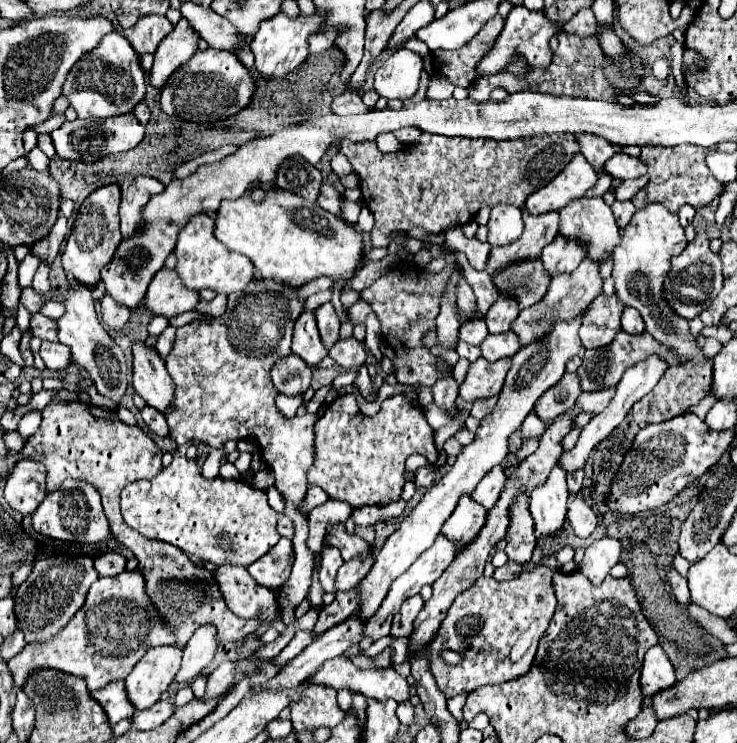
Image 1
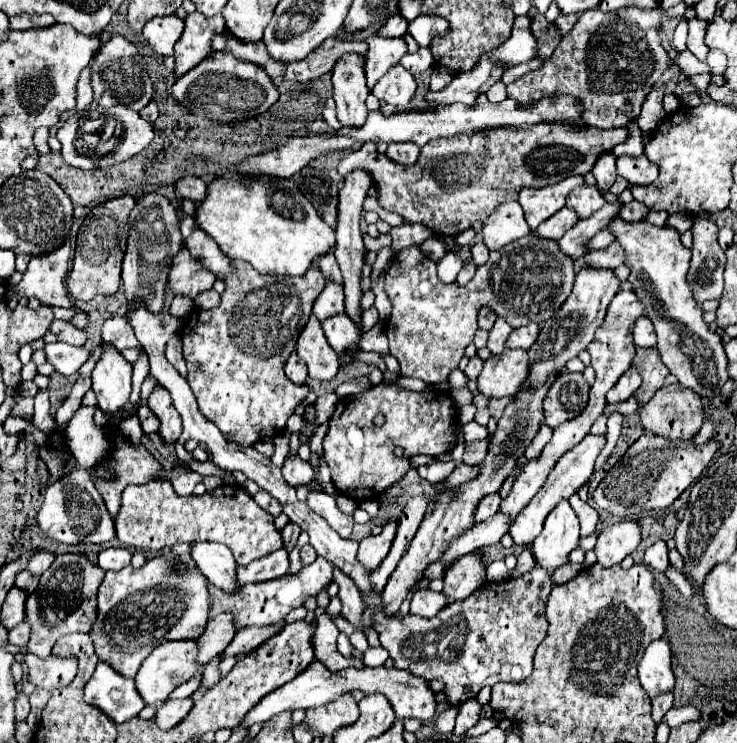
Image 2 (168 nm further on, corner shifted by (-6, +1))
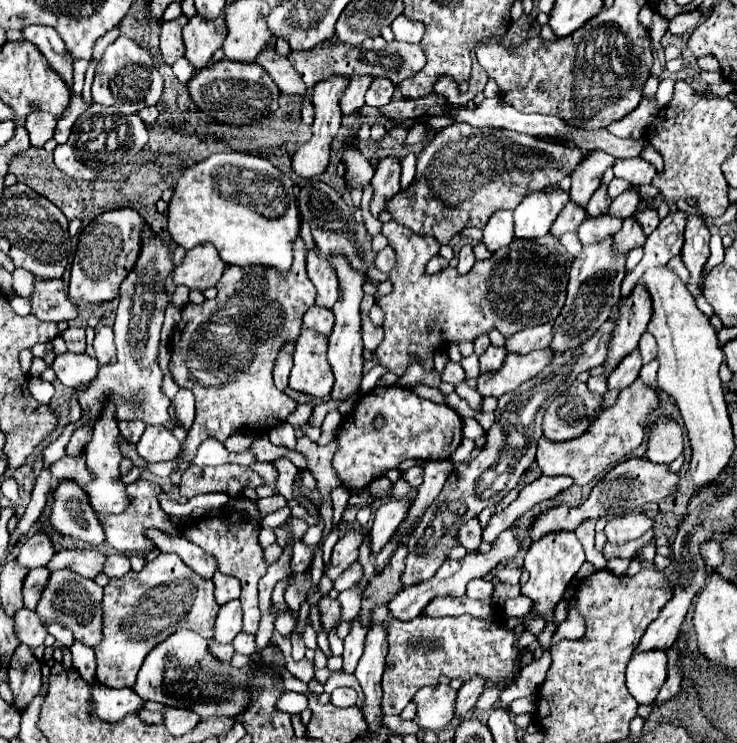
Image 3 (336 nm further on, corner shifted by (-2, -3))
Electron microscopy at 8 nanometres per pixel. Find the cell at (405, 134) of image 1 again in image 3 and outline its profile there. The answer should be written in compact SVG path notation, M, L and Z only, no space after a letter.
M385 158L379 162L377 172L371 180L373 200L369 204L369 210L375 218L379 216L379 212L385 210L385 202L399 192L399 172L401 164L395 158Z

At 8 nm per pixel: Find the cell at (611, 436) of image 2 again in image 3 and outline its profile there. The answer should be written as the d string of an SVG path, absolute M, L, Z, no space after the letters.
M633 350L609 374L609 388L615 388L615 390L627 388L639 376L639 368L641 368L641 356L639 356L639 350Z

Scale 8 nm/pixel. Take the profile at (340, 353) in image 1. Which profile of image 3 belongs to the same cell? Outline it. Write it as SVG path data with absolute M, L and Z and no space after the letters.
M309 306L305 316L303 316L303 324L315 332L321 332L325 336L329 336L331 328L333 328L333 312L329 308L323 306Z

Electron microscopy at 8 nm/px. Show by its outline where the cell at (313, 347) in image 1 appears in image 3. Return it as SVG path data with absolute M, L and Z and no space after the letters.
M305 328L301 332L301 336L297 338L297 346L295 346L295 364L293 364L293 370L289 376L289 388L303 392L307 396L313 396L313 398L329 396L329 392L333 388L333 372L331 372L331 366L325 356L327 346L329 346L329 336L323 336L309 328Z

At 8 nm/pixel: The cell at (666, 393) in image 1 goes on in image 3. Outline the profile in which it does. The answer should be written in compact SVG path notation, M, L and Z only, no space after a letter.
M661 416L651 432L647 460L655 464L671 464L683 452L683 430L677 422Z

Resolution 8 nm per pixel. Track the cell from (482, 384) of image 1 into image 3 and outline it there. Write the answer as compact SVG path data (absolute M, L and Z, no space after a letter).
M549 348L531 352L531 354L525 354L525 356L523 356L523 354L513 354L513 352L509 352L509 354L505 356L505 360L503 360L503 366L501 366L497 372L487 372L487 374L481 374L481 376L477 378L477 392L479 392L481 396L495 396L495 398L503 396L505 392L513 392L513 390L519 388L519 384L523 384L523 382L535 378L547 364L551 364L551 360L553 360L553 352L551 352Z

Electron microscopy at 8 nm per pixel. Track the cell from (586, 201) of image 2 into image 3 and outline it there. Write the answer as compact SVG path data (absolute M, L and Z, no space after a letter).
M587 152L583 162L577 164L577 168L571 172L571 202L577 202L585 208L585 204L589 202L589 198L593 196L593 192L599 188L601 178L605 174L607 168L611 168L615 164L615 158L609 156L607 152Z

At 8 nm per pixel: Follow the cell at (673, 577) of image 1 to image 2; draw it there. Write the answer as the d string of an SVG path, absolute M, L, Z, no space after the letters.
M657 541L644 554L644 562L657 572L665 573L669 566L669 550L664 541Z

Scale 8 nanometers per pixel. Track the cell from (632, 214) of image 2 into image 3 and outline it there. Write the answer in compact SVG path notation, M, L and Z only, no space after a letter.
M645 210L645 212L635 212L633 216L637 216L637 220L641 220L641 226L643 226L643 232L645 236L649 236L657 226L659 226L659 216L657 216L657 210Z

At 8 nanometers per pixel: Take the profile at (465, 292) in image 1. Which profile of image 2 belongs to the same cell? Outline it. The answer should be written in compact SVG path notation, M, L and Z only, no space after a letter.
M469 254L463 262L465 262L465 266L461 268L461 272L459 272L457 280L455 280L455 284L457 284L457 286L469 284L469 282L471 282L471 278L473 278L473 274L475 274L475 270L477 270L477 266L475 266L475 264L473 264L473 260L471 260L471 254Z

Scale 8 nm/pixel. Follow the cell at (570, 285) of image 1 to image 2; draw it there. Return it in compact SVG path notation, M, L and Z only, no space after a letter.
M611 242L603 250L591 250L583 258L583 266L585 268L599 268L599 270L615 270L619 264L623 264L623 260L625 260L623 248L617 242Z

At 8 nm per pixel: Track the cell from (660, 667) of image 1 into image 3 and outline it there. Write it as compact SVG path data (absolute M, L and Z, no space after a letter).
M635 652L627 666L627 688L637 704L651 704L667 678L667 656L657 652Z

